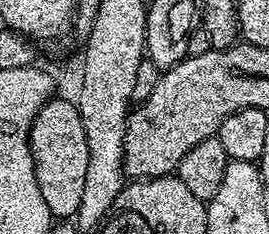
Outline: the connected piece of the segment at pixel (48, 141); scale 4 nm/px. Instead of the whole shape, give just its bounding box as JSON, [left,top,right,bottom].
[30,98,88,218]

